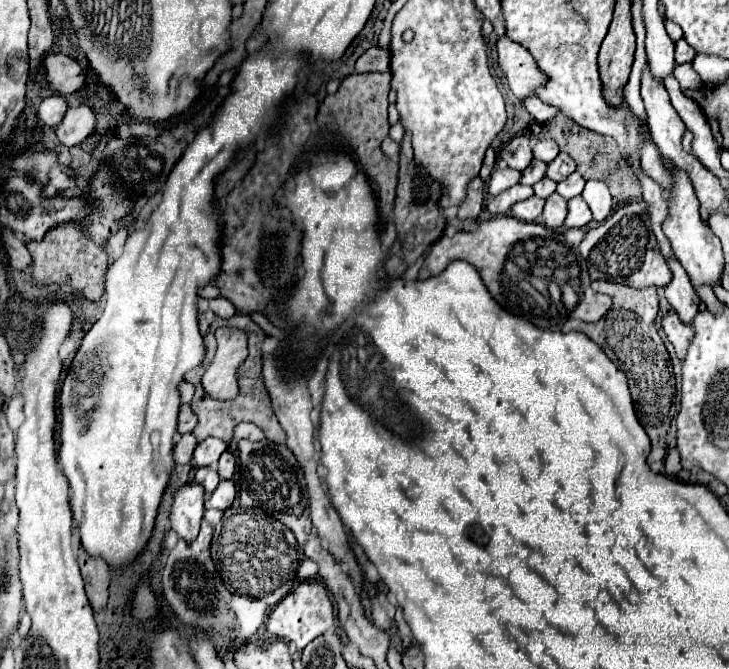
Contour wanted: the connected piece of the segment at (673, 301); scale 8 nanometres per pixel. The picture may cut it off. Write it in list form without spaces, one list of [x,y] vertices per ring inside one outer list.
[[[677,258],[669,260],[671,272],[673,272],[673,280],[671,284],[665,286],[665,298],[671,304],[671,308],[677,312],[679,320],[683,324],[691,324],[695,314],[699,312],[699,296],[695,294],[695,288],[691,286],[689,276],[685,274],[681,262],[677,262]]]

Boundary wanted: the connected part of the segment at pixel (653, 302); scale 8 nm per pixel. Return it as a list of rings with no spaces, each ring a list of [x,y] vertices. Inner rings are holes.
[[[605,280],[591,282],[591,288],[595,292],[603,292],[611,296],[613,304],[609,312],[597,324],[585,324],[581,320],[567,320],[563,326],[563,332],[577,330],[577,332],[587,334],[595,344],[603,348],[603,352],[615,362],[615,366],[621,372],[625,372],[629,380],[629,390],[633,396],[637,418],[651,438],[651,454],[647,462],[655,472],[663,472],[663,460],[667,454],[665,436],[673,420],[671,408],[675,404],[675,380],[673,380],[673,368],[669,362],[667,348],[663,346],[657,334],[657,322],[655,322],[657,308],[659,308],[657,292],[655,288],[635,290],[629,286],[617,286]]]

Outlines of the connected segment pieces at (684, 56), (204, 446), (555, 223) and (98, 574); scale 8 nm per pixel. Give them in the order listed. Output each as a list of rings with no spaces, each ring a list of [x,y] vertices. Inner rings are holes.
[[[677,40],[675,42],[675,62],[677,64],[685,64],[685,62],[691,62],[695,58],[695,50],[691,50],[691,46],[687,46],[687,42],[683,40]]]
[[[207,438],[197,444],[193,452],[193,460],[197,466],[215,466],[225,450],[227,450],[227,444],[223,444],[223,440]]]
[[[553,192],[545,200],[545,210],[543,210],[545,226],[547,228],[559,228],[559,226],[563,226],[565,216],[567,216],[567,202],[557,192]]]
[[[79,548],[79,566],[81,566],[81,576],[85,582],[85,592],[87,598],[93,606],[95,612],[103,610],[109,598],[109,580],[111,580],[111,572],[109,566],[103,558],[93,558],[89,556],[83,548]]]

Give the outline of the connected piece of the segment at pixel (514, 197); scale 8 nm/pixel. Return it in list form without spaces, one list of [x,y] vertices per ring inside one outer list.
[[[515,184],[515,186],[503,190],[499,196],[489,198],[489,202],[487,202],[487,210],[489,210],[493,216],[509,214],[509,208],[511,208],[515,202],[525,200],[525,198],[531,198],[531,196],[533,196],[533,188],[531,188],[531,186]]]

